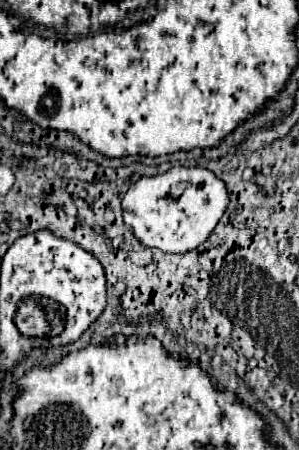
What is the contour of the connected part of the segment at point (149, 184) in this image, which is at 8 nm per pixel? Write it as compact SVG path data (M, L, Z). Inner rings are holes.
M173 167L163 175L141 177L137 183L133 183L123 197L121 207L125 225L131 227L133 235L143 247L183 255L207 241L223 217L227 203L229 195L225 183L219 181L211 171L197 167Z

